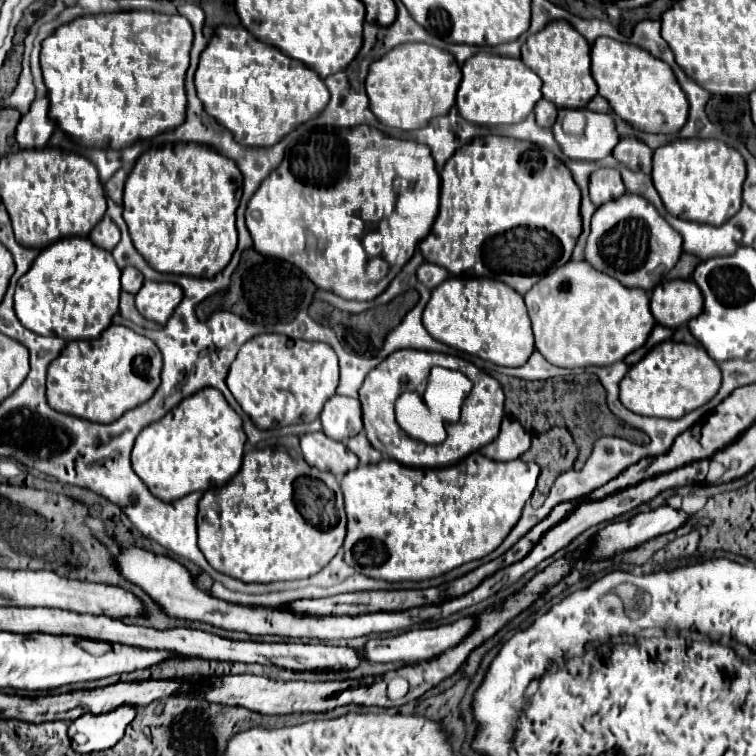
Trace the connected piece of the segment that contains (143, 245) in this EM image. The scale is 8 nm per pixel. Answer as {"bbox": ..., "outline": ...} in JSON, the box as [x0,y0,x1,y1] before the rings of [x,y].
{"bbox":[122,143,242,277],"outline":[[[174,143],[138,157],[124,187],[122,217],[138,253],[152,269],[214,277],[228,265],[236,249],[238,233],[234,223],[240,197],[242,173],[232,159],[200,143]]]}

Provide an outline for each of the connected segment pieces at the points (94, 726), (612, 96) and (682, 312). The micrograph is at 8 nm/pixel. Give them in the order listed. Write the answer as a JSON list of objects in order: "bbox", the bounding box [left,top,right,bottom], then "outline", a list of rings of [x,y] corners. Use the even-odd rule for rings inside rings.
[{"bbox":[70,705,136,751],"outline":[[[120,705],[120,709],[112,709],[112,713],[92,715],[86,713],[70,723],[70,737],[88,743],[84,751],[102,751],[114,747],[122,737],[126,727],[134,721],[136,707],[134,705]]]},{"bbox":[590,37,688,133],"outline":[[[598,37],[592,45],[590,57],[592,57],[592,77],[598,83],[598,93],[604,95],[604,99],[610,103],[614,113],[624,121],[628,121],[634,129],[646,133],[678,133],[684,127],[688,119],[688,99],[686,93],[680,89],[672,69],[664,61],[652,57],[648,51],[640,49],[638,45],[620,43],[610,37]]]},{"bbox":[650,279,702,327],"outline":[[[674,279],[654,289],[650,311],[656,323],[680,327],[702,313],[702,293],[692,279]]]}]

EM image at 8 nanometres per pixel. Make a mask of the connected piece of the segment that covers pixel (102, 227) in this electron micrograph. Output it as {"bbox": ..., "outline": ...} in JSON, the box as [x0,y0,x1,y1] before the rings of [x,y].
{"bbox":[90,217,120,251],"outline":[[[104,217],[90,233],[90,241],[94,245],[98,245],[100,249],[108,249],[112,251],[116,247],[116,243],[120,241],[120,231],[116,227],[116,223],[110,217]]]}

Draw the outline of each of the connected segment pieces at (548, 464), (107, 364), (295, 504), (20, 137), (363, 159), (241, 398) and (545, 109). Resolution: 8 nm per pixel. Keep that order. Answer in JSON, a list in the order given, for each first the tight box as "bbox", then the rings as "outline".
[{"bbox":[520,427,578,507],"outline":[[[552,427],[546,433],[532,437],[532,447],[520,457],[522,461],[534,461],[540,465],[542,473],[538,477],[538,485],[532,493],[532,507],[540,507],[556,477],[570,471],[578,457],[578,449],[574,445],[572,435],[564,427]]]},{"bbox":[48,325,162,423],"outline":[[[110,325],[100,339],[70,341],[48,367],[48,405],[94,423],[112,423],[124,411],[148,401],[160,385],[162,355],[144,335],[124,325]]]},{"bbox":[198,447,346,583],"outline":[[[268,447],[244,455],[242,469],[226,485],[208,489],[198,503],[198,547],[210,565],[244,583],[308,579],[338,553],[346,537],[346,513],[340,483],[332,473],[310,467],[300,453]]]},{"bbox":[16,99,54,149],"outline":[[[34,99],[30,111],[20,119],[16,141],[22,149],[42,149],[54,133],[54,121],[48,117],[48,99]]]},{"bbox":[246,125,440,301],"outline":[[[358,125],[358,127],[348,127],[348,129],[334,129],[334,127],[316,127],[308,131],[294,147],[290,147],[284,155],[284,161],[262,181],[260,189],[254,193],[254,197],[248,203],[246,209],[246,227],[252,235],[254,249],[260,255],[274,257],[288,261],[296,265],[318,289],[322,291],[332,291],[334,295],[340,295],[344,299],[354,299],[354,301],[372,301],[384,289],[390,285],[390,281],[400,273],[400,269],[410,261],[414,255],[418,243],[428,235],[436,215],[438,215],[438,199],[440,199],[440,177],[436,173],[432,155],[428,153],[426,145],[414,143],[414,141],[400,141],[394,137],[388,137],[380,133],[378,129],[370,125]]]},{"bbox":[228,335,338,429],"outline":[[[286,335],[252,337],[236,355],[228,373],[228,389],[258,429],[312,423],[338,387],[338,359],[330,345],[294,341]]]},{"bbox":[536,99,558,127],"outline":[[[540,99],[536,103],[536,123],[540,127],[552,127],[554,121],[556,121],[556,115],[558,115],[558,107],[552,103],[552,101],[546,101],[546,99]]]}]

